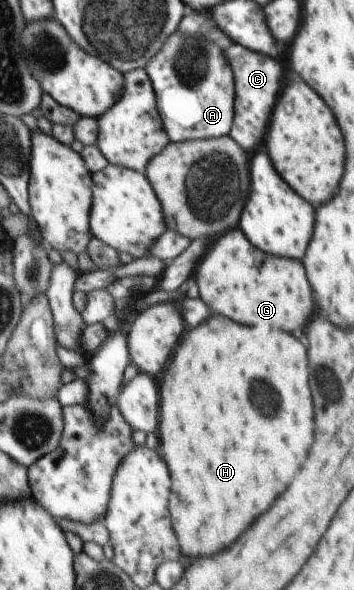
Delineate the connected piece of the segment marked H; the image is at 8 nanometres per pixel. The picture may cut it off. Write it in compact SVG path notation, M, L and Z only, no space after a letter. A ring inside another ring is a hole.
M213 314L202 324L197 327L186 328L183 340L177 343L173 360L169 364L169 368L163 374L163 384L159 388L160 395L160 422L157 432L161 444L161 454L169 466L169 475L171 476L169 511L171 512L173 531L179 538L181 544L181 552L187 556L211 556L223 548L227 548L229 544L233 544L233 540L261 514L265 512L273 500L287 488L287 484L291 482L295 470L301 468L301 464L305 462L307 450L313 444L313 402L311 402L311 390L309 390L309 368L307 368L307 352L301 346L301 342L297 338L293 338L287 332L279 332L271 338L261 338L257 336L257 332L249 326L237 324L225 316Z

